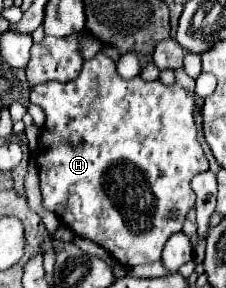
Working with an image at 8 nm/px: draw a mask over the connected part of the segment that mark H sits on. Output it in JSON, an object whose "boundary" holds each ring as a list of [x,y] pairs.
{"boundary":[[[100,52],[98,56],[90,58],[84,62],[84,68],[78,76],[78,80],[68,82],[68,84],[60,84],[60,82],[44,82],[38,84],[30,90],[30,102],[40,106],[46,114],[46,122],[42,126],[42,134],[38,138],[38,146],[36,146],[36,168],[38,168],[38,176],[40,176],[40,192],[42,192],[42,206],[50,212],[54,212],[76,236],[86,238],[96,242],[98,246],[102,246],[120,266],[124,268],[134,268],[134,266],[142,266],[142,264],[152,264],[160,260],[162,248],[166,244],[166,240],[182,230],[182,222],[186,212],[194,206],[194,190],[190,186],[192,178],[200,172],[208,170],[208,160],[200,148],[200,142],[196,138],[196,126],[194,126],[194,102],[188,96],[188,92],[180,86],[180,84],[172,84],[166,86],[160,80],[154,82],[144,82],[140,76],[132,78],[132,80],[122,80],[116,74],[116,62],[108,56],[104,56],[104,52]]]}

